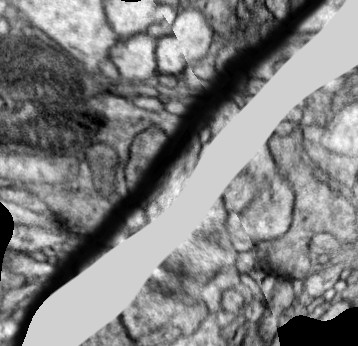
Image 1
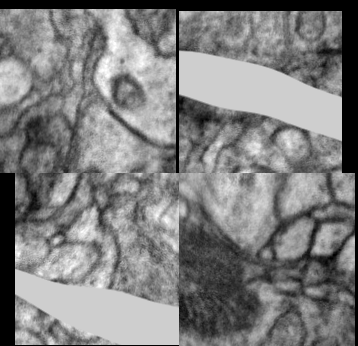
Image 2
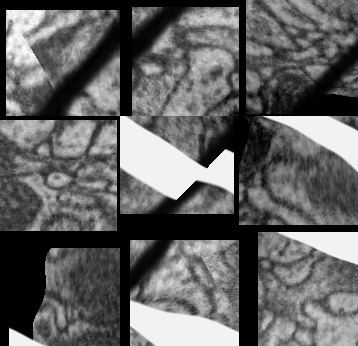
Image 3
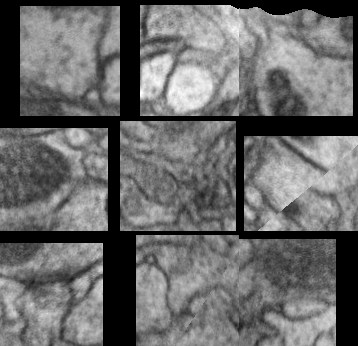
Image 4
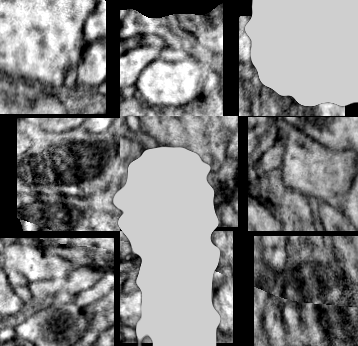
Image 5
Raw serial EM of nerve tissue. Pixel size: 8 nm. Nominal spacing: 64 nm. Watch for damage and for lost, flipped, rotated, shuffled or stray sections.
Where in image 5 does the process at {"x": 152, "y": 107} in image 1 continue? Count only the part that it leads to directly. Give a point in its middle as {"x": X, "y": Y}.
{"x": 98, "y": 123}

